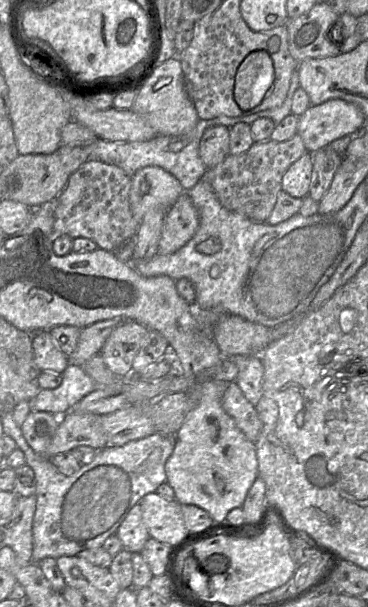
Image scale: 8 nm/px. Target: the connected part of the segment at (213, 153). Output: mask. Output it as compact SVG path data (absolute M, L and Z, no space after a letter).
M216 125L207 128L199 144L199 157L207 167L213 169L229 155L229 128Z

